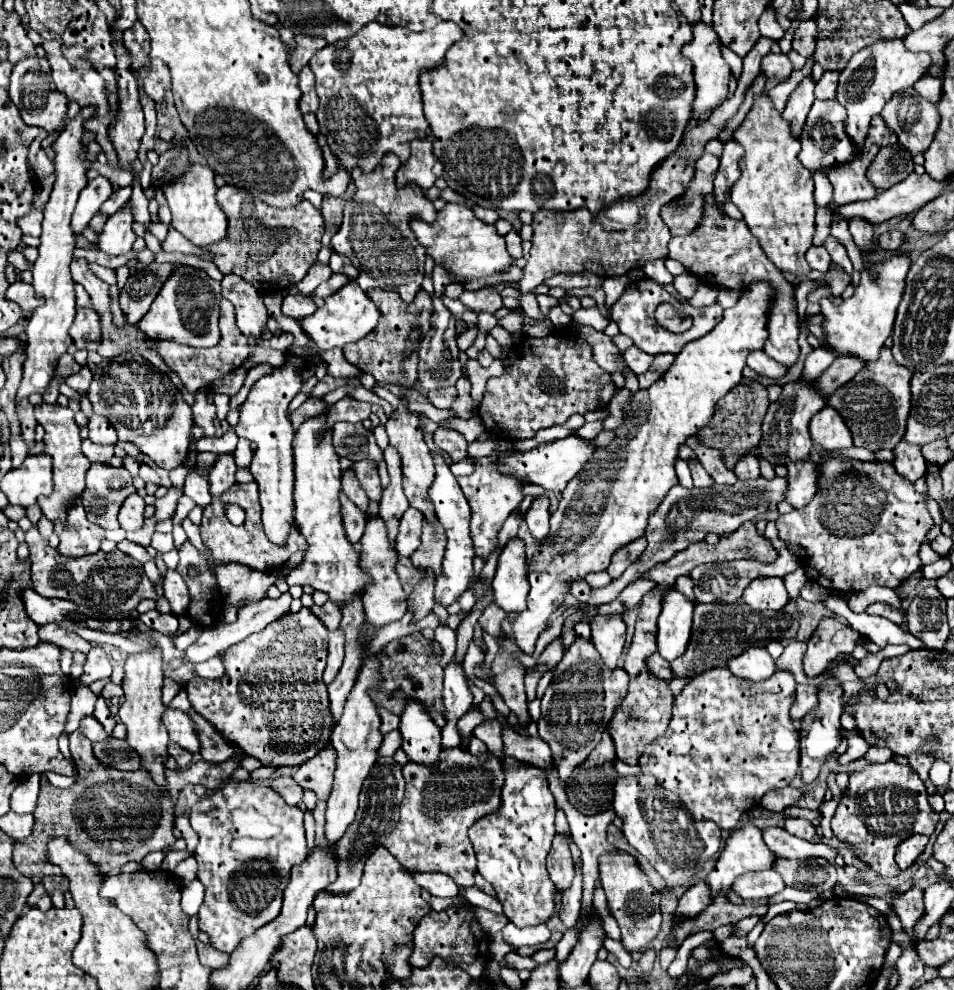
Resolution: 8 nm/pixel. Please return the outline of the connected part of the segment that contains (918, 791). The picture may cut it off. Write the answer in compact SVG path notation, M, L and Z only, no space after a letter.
M890 759L882 765L868 765L858 773L850 773L848 793L836 807L832 817L832 831L838 839L848 841L854 853L872 865L880 875L894 877L900 869L894 865L896 845L914 835L932 835L938 821L928 805L928 795L922 779L910 765L896 763Z

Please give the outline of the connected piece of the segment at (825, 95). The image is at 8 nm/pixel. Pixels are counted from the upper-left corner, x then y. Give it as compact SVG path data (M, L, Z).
M826 71L822 79L816 83L816 99L834 99L836 97L836 83L838 83L840 71Z

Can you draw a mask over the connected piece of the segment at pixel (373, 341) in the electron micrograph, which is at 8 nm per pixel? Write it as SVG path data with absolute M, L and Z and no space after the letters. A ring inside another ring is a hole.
M372 289L368 291L368 297L376 303L376 307L382 313L380 327L372 331L372 335L360 339L354 345L344 347L344 357L356 365L360 371L370 373L378 383L392 383L400 387L414 387L416 383L416 367L418 367L418 355L416 349L420 347L420 339L428 333L430 319L432 319L432 297L426 291L420 291L416 297L416 303L406 305L396 291L382 291L382 289ZM420 325L420 337L416 341L410 341L410 331ZM406 343L414 343L414 351L404 357L404 347Z

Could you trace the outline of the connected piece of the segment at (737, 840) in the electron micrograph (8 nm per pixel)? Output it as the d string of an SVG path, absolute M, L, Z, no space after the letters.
M744 823L728 837L726 849L720 853L716 867L706 877L706 883L710 885L712 897L716 897L722 889L726 891L736 877L748 871L772 869L774 863L776 855L768 851L762 831L752 823Z

